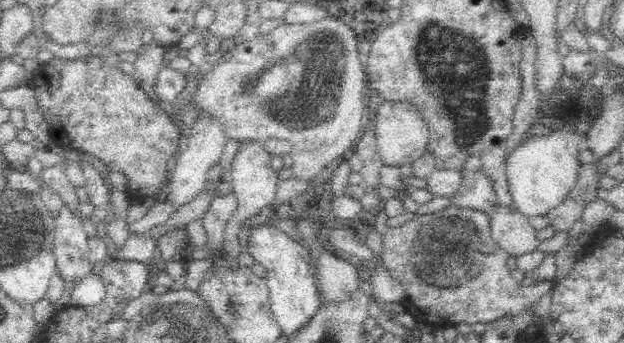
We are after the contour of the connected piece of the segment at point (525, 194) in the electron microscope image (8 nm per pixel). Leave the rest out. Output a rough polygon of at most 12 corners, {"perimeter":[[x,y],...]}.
{"perimeter":[[555,131],[505,161],[513,207],[533,219],[579,177],[585,139]]}

